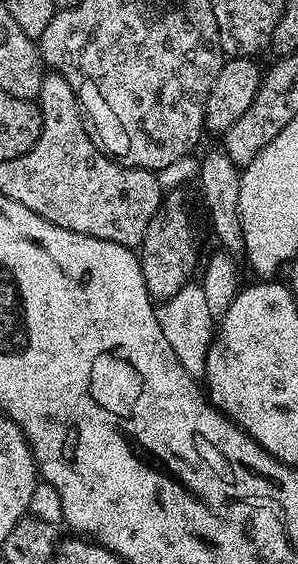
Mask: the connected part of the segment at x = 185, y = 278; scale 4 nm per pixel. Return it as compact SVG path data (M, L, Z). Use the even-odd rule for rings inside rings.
M164 193L155 218L147 222L147 234L143 234L139 245L139 259L143 282L154 301L167 300L190 283L192 276L189 275L197 268L197 236L193 233L193 216L183 193Z

